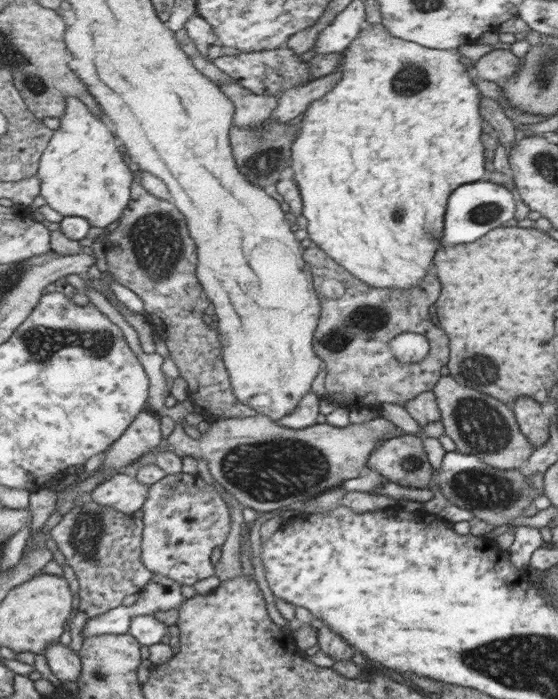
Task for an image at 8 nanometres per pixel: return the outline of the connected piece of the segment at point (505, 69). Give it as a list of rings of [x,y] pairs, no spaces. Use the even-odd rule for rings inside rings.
[[[494,49],[483,55],[474,65],[479,79],[500,83],[517,70],[519,59],[511,49]]]

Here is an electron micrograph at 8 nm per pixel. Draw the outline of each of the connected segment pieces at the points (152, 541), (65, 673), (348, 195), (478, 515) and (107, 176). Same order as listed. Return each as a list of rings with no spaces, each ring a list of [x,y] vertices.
[[[198,474],[166,475],[150,487],[150,496],[143,505],[144,565],[155,573],[193,585],[214,575],[215,559],[231,529],[231,514],[225,500],[213,486]]]
[[[54,642],[54,644],[48,644],[43,655],[47,659],[52,674],[57,676],[62,683],[78,681],[82,665],[79,654],[72,648],[61,642]]]
[[[382,23],[365,25],[356,37],[344,50],[344,57],[340,59],[337,70],[342,72],[336,85],[326,92],[320,99],[310,102],[302,113],[302,121],[294,141],[291,144],[290,167],[294,172],[294,182],[302,196],[302,215],[308,220],[308,239],[328,257],[333,258],[338,265],[355,278],[376,288],[393,288],[407,290],[418,286],[423,281],[422,276],[428,268],[432,268],[432,256],[439,249],[439,238],[444,229],[447,202],[454,189],[463,184],[484,180],[487,173],[484,144],[482,143],[482,128],[486,125],[480,114],[480,91],[476,87],[475,78],[470,76],[466,65],[462,63],[462,55],[457,49],[433,49],[405,41],[392,36]]]
[[[458,451],[446,452],[440,468],[432,470],[430,482],[438,484],[450,504],[470,510],[475,521],[485,520],[496,527],[511,524],[512,519],[518,518],[527,506],[534,504],[533,499],[537,496],[530,493],[535,489],[531,478],[522,476],[519,469],[498,470],[474,454],[460,454]]]
[[[66,98],[67,102],[67,112],[64,113],[64,116],[60,118],[60,127],[56,129],[55,136],[52,137],[51,144],[47,145],[46,152],[43,154],[43,158],[40,161],[40,170],[37,174],[40,177],[40,196],[44,198],[47,202],[47,205],[50,208],[54,209],[56,212],[59,212],[64,217],[81,217],[84,218],[89,224],[90,227],[94,228],[103,228],[106,229],[108,224],[116,222],[120,216],[123,216],[124,208],[127,208],[128,202],[130,200],[130,184],[132,184],[132,172],[128,170],[126,162],[122,160],[116,144],[114,144],[114,134],[96,118],[96,115],[91,111],[91,108],[79,98]]]

